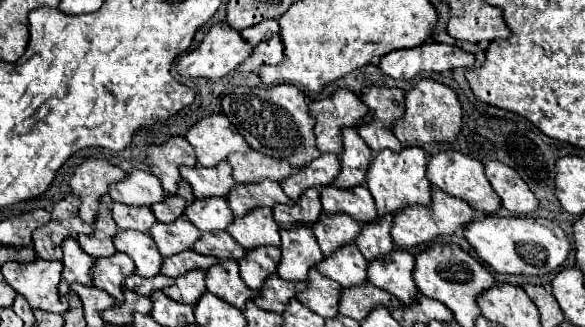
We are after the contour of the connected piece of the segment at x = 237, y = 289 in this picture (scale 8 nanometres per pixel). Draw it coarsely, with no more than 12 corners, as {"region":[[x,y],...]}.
{"region":[[236,261],[208,269],[208,291],[244,311],[258,293]]}

